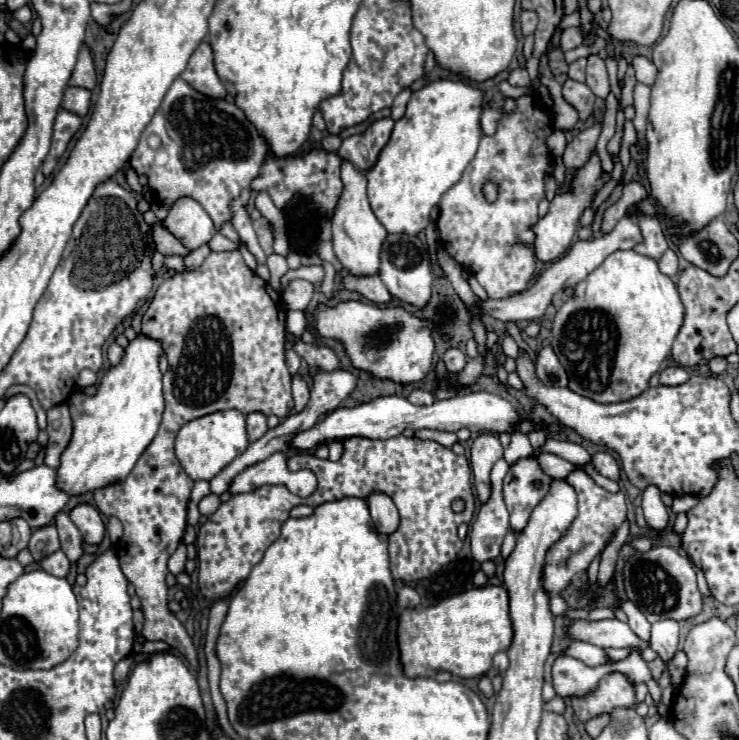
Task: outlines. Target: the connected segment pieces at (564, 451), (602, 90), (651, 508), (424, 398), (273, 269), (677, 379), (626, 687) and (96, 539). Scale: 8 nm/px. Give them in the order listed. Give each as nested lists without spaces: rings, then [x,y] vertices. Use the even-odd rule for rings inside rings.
[[[548,437],[548,439],[546,439],[546,445],[542,447],[542,451],[554,453],[554,455],[570,461],[570,463],[576,465],[576,467],[590,463],[588,451],[586,451],[584,447],[580,447],[580,445],[576,445],[576,443],[570,443],[570,441],[562,441],[562,439]]]
[[[588,55],[588,65],[586,65],[586,85],[590,87],[590,91],[600,97],[606,99],[610,93],[610,83],[608,83],[608,73],[606,73],[606,65],[604,59],[598,55]]]
[[[656,485],[644,489],[644,493],[642,493],[642,511],[644,511],[644,519],[646,519],[648,527],[652,527],[654,531],[662,533],[668,527],[670,513],[668,513],[666,505],[662,503],[662,491]]]
[[[414,389],[408,395],[408,401],[414,403],[414,405],[432,405],[434,403],[434,395],[430,391],[424,391],[424,389]]]
[[[272,253],[272,255],[268,255],[268,261],[266,261],[266,265],[268,265],[268,269],[270,269],[270,281],[268,281],[268,285],[270,287],[276,287],[276,291],[284,291],[284,287],[282,287],[282,283],[280,283],[280,279],[284,277],[284,273],[288,271],[288,265],[286,265],[286,259],[284,257],[280,257],[280,255],[276,255],[276,253]]]
[[[668,365],[666,369],[660,371],[660,383],[662,385],[682,385],[684,381],[688,381],[688,377],[690,375],[680,365]]]
[[[620,673],[606,675],[596,691],[584,697],[574,697],[572,707],[582,723],[616,707],[634,707],[634,685]]]
[[[78,505],[72,509],[70,519],[76,523],[76,527],[82,531],[84,543],[88,545],[100,545],[100,541],[104,539],[104,521],[100,517],[100,513],[92,507],[92,505]]]

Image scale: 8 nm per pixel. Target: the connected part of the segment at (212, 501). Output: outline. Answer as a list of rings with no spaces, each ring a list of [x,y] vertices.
[[[210,493],[210,495],[206,495],[206,497],[200,501],[200,513],[202,513],[202,515],[212,515],[212,513],[220,507],[220,503],[222,503],[220,497]]]

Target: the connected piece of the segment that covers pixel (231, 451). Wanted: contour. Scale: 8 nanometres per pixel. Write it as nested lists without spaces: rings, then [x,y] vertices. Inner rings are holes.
[[[236,409],[228,411],[216,411],[210,415],[204,415],[200,419],[194,419],[186,423],[176,437],[176,457],[190,479],[206,479],[210,481],[214,475],[222,471],[228,463],[232,463],[240,453],[244,453],[248,447],[246,437],[246,417],[244,413]]]

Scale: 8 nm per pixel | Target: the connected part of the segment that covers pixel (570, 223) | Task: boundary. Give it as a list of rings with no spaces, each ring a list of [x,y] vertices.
[[[594,153],[588,163],[584,167],[578,169],[576,173],[576,179],[572,183],[572,193],[562,193],[562,195],[556,195],[554,201],[550,203],[550,211],[546,217],[542,217],[536,225],[534,225],[534,233],[536,233],[536,243],[534,243],[534,253],[540,261],[552,261],[552,259],[558,259],[562,257],[570,245],[574,243],[574,233],[576,233],[576,223],[582,215],[582,211],[592,205],[594,201],[594,195],[598,193],[598,189],[610,179],[608,173],[602,173],[602,167],[600,167],[600,159],[598,155]]]

